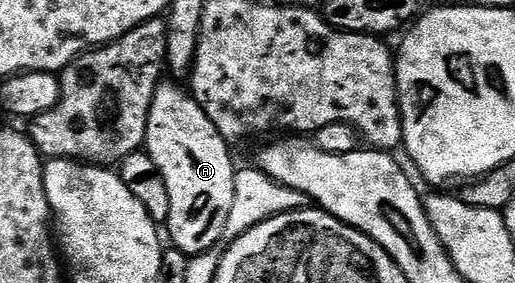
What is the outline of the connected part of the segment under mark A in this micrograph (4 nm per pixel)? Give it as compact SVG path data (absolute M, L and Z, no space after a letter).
M161 81L148 117L146 153L158 164L170 192L170 216L166 223L171 245L186 256L207 254L229 233L230 210L234 208L237 163L232 163L230 144L214 128L210 116L183 85Z

